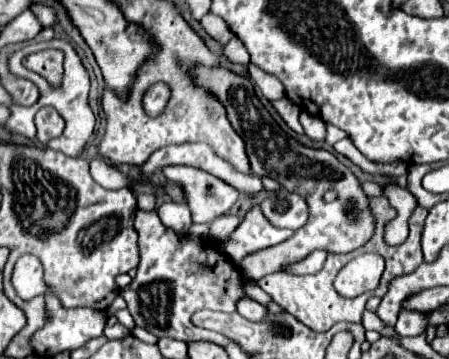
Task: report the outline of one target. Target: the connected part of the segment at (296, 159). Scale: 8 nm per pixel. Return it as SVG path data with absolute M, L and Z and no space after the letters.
M200 64L190 68L190 76L198 88L210 92L226 108L232 128L246 142L246 154L250 158L252 172L256 176L270 176L288 192L300 194L310 208L310 220L298 228L290 240L264 248L262 252L252 252L250 256L244 256L242 262L234 262L238 268L242 268L244 276L260 280L262 276L278 272L282 266L308 256L312 250L352 252L370 240L374 232L374 220L370 216L366 200L368 196L362 192L358 178L344 164L340 164L334 154L322 148L318 150L302 146L290 138L262 106L254 94L254 84L250 78L238 76L226 68L206 68Z

